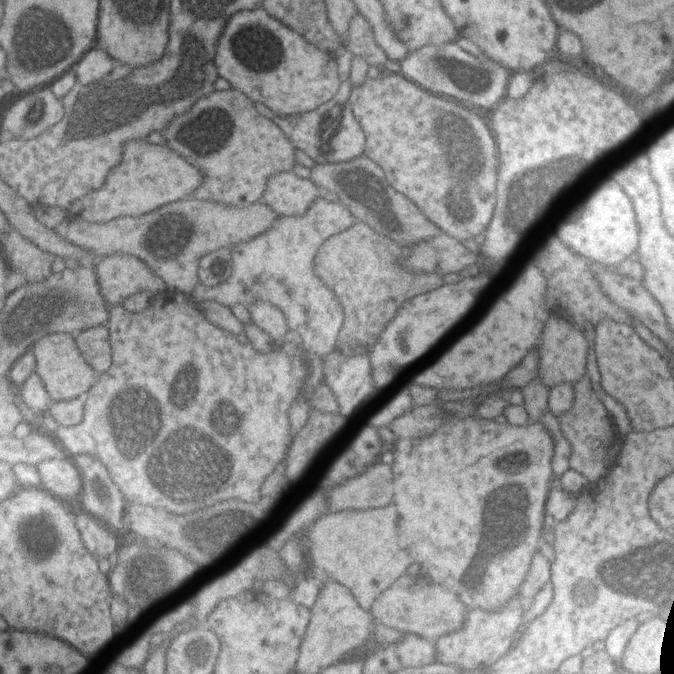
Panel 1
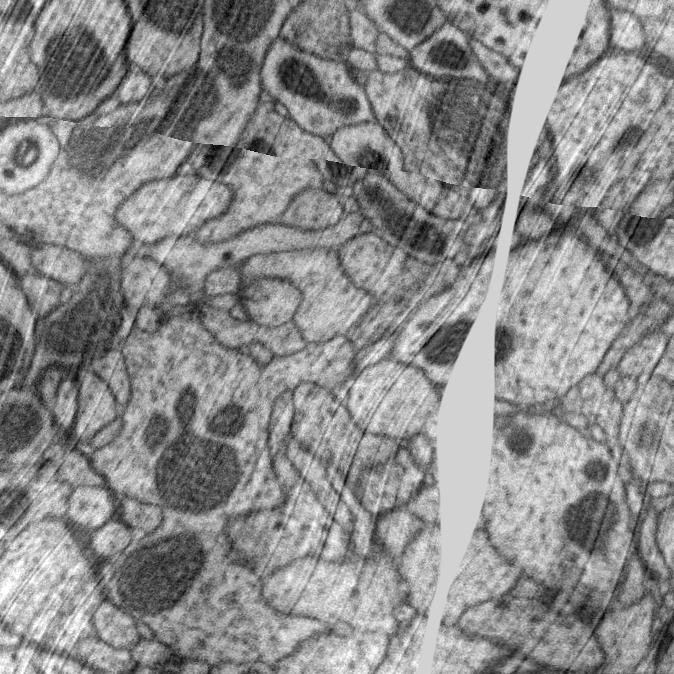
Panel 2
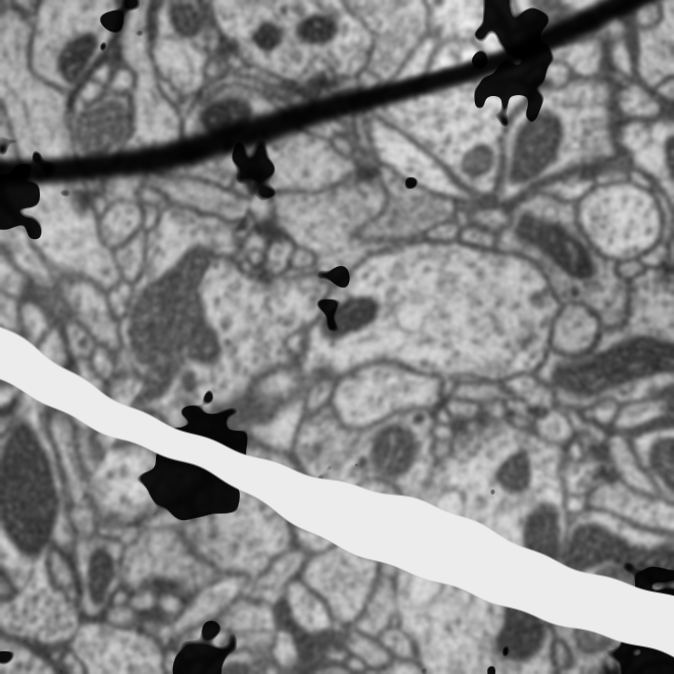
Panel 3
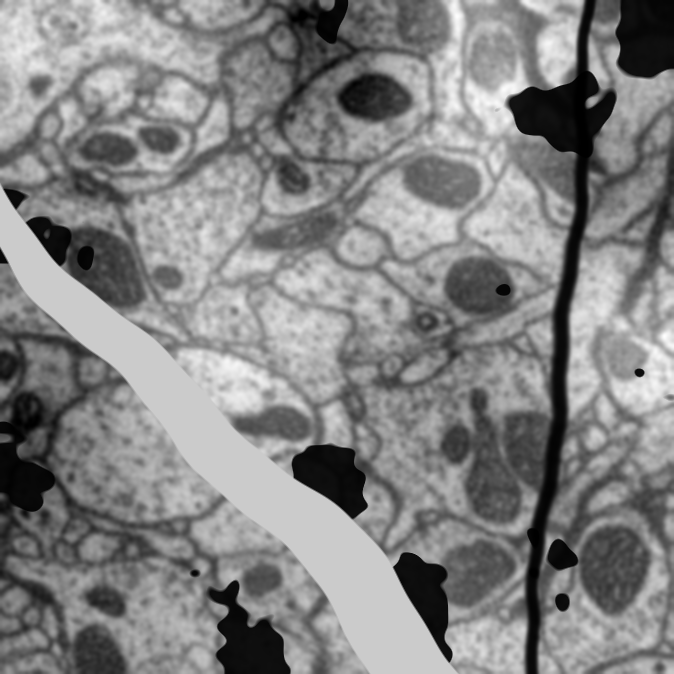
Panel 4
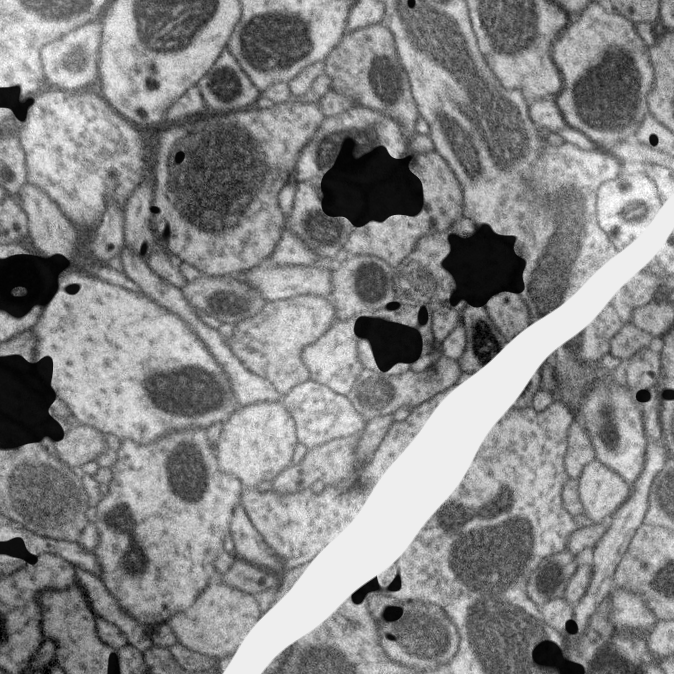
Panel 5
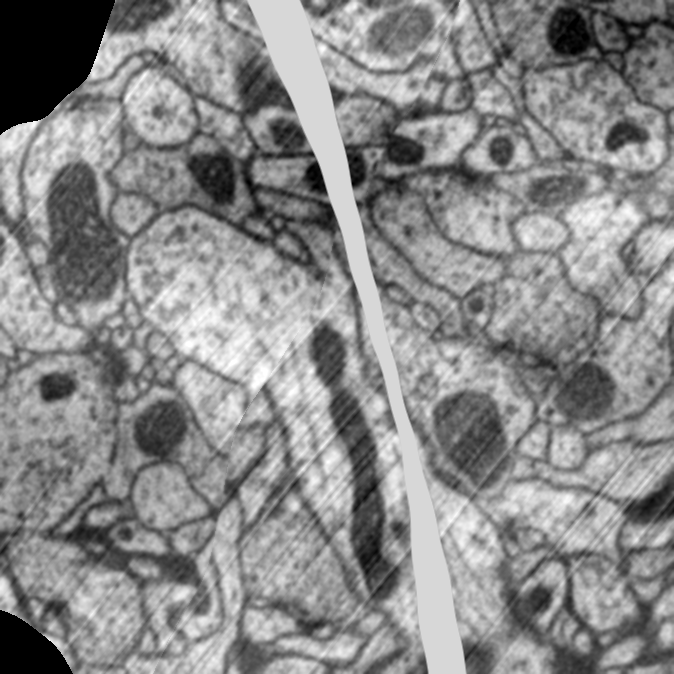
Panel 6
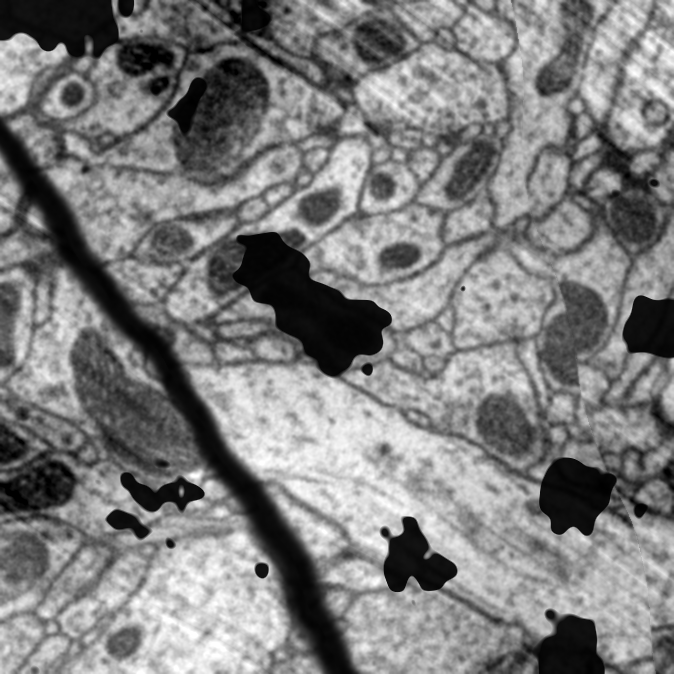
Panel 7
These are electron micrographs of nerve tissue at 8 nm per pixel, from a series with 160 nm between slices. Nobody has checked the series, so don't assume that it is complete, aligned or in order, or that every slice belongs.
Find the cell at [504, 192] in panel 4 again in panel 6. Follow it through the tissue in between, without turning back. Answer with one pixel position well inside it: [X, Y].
[630, 362]

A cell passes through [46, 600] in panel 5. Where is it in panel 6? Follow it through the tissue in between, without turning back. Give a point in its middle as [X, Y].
[99, 602]

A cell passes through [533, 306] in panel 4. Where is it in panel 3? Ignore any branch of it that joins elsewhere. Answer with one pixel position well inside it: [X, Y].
[207, 198]

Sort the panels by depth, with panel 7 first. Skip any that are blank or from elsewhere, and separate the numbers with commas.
7, 6, 3, 4, 1, 2, 5

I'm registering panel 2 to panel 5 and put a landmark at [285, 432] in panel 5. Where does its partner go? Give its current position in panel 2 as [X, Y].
[365, 375]

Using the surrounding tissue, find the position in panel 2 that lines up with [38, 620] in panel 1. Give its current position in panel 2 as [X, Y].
[33, 629]

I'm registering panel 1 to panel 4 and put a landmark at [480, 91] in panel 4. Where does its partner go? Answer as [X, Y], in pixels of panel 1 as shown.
[153, 47]

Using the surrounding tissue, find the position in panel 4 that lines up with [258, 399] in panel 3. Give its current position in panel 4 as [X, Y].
[416, 480]

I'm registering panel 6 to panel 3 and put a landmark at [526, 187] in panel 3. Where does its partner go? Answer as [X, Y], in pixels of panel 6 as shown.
[244, 134]

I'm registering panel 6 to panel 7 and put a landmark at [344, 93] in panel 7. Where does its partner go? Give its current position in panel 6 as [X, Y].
[510, 57]

